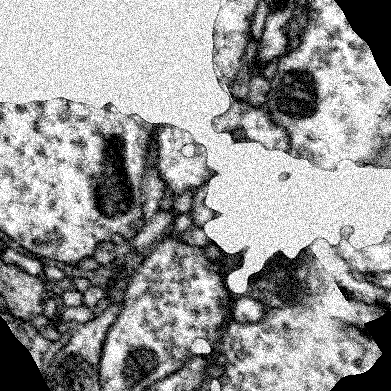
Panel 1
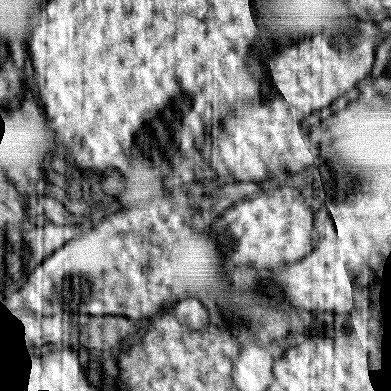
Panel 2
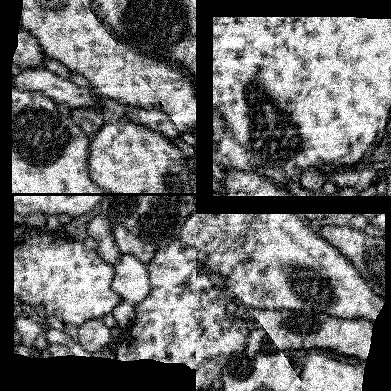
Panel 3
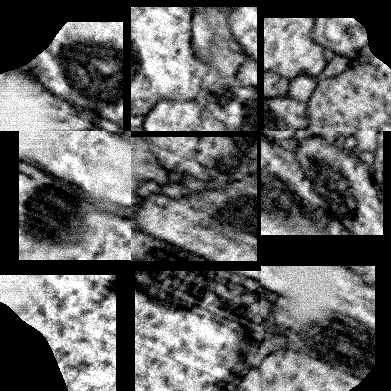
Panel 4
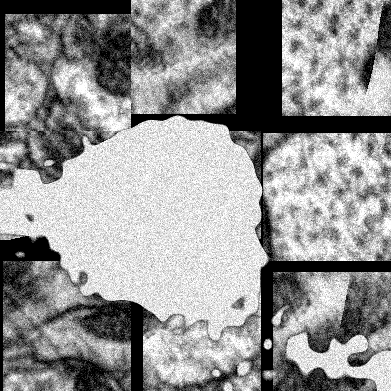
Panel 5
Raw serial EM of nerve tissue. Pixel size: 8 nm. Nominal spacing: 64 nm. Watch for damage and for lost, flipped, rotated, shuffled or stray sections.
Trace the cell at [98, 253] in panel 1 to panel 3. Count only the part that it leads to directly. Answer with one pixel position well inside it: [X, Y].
[312, 180]

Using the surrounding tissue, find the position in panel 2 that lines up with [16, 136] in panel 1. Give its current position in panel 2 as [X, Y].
[112, 32]

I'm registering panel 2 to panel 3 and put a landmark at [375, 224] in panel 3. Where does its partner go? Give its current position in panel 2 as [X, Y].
[22, 222]

